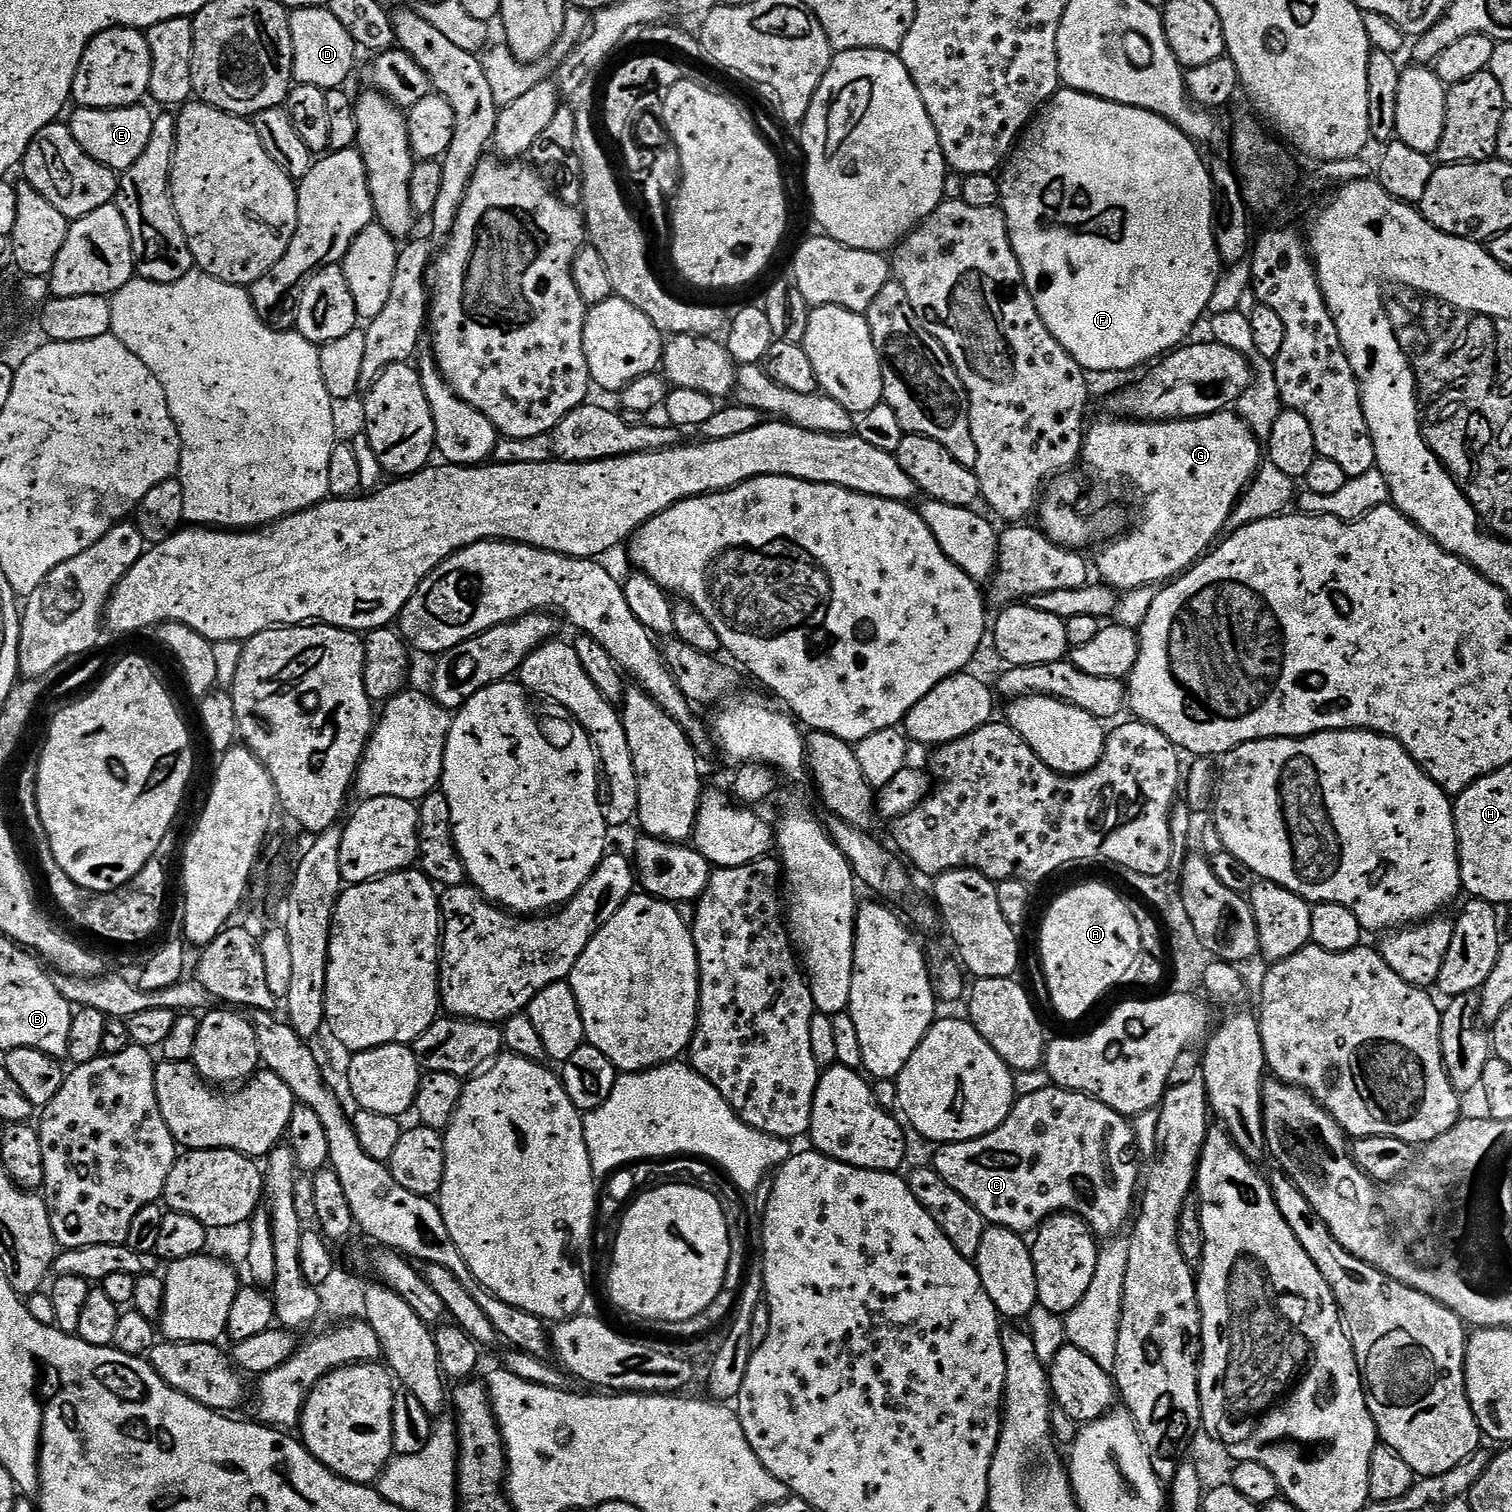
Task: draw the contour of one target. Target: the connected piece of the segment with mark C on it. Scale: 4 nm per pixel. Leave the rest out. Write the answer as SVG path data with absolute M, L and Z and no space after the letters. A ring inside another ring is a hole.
M1051 1086L1019 1097L1006 1122L993 1132L966 1142L939 1145L935 1149L934 1167L989 1225L1032 1234L1052 1216L1075 1213L1088 1223L1097 1237L1103 1238L1122 1231L1128 1215L1134 1212L1131 1196L1140 1176L1140 1164L1136 1161L1136 1136L1128 1124L1131 1123L1125 1117L1093 1096ZM1111 1136L1120 1136L1120 1165L1116 1173L1108 1169L1108 1139Z

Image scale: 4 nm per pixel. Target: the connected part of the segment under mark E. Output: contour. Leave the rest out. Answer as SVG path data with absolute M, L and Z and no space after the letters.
M131 104L129 108L82 108L77 107L68 129L74 134L74 142L94 158L94 162L102 162L112 172L123 174L142 158L146 146L150 146L150 138L154 130L153 113L148 113L144 106Z

